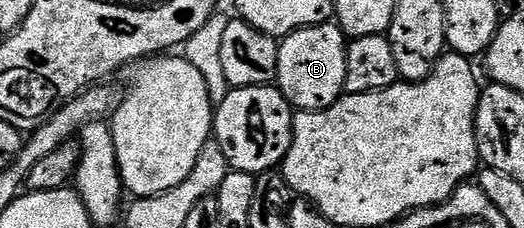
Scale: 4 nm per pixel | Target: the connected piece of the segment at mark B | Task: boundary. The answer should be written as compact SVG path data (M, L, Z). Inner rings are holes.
M339 25L307 26L280 42L275 85L300 112L325 110L344 94L346 80L346 35Z

